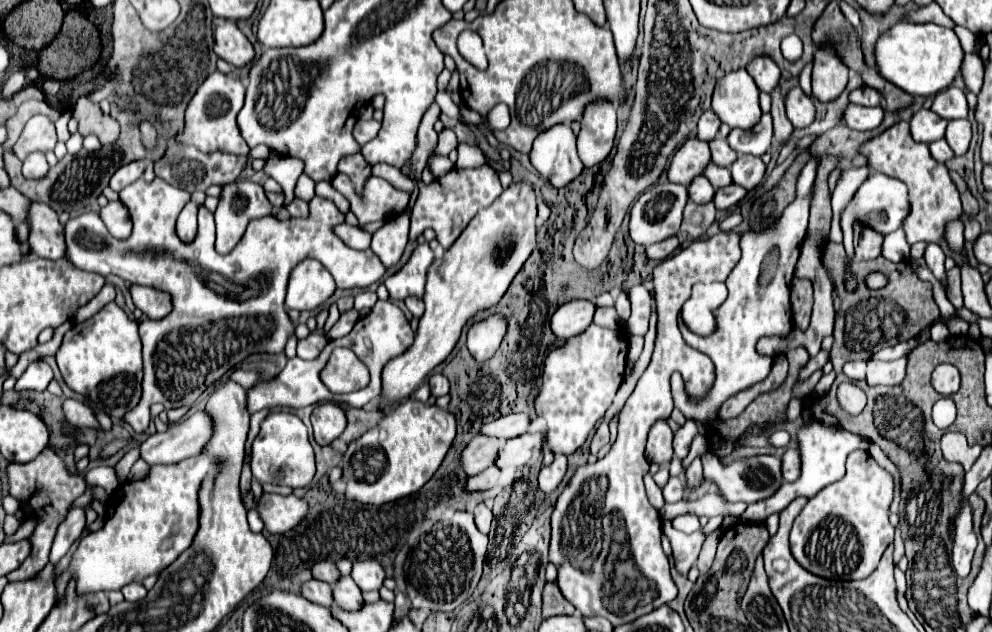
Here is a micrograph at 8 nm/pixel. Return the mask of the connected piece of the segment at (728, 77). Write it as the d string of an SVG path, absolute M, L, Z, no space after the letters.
M744 68L728 72L716 82L712 94L712 110L730 128L748 130L762 116L758 94L758 86Z

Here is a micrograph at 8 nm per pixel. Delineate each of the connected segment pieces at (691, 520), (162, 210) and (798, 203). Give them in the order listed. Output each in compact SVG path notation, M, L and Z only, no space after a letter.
M688 514L688 516L678 516L678 518L674 518L672 524L674 524L676 530L680 530L680 532L684 532L684 534L692 534L692 532L700 530L698 518L696 518L696 516L690 516L690 514Z
M144 178L132 182L120 192L122 204L130 210L134 230L128 240L114 240L110 244L110 232L100 220L96 212L82 214L78 218L72 218L64 226L64 238L66 238L66 260L70 260L76 268L96 272L102 276L114 274L122 280L128 280L132 284L144 284L152 288L166 290L172 294L174 310L170 316L162 320L144 320L140 324L140 338L142 338L142 354L144 354L144 382L142 382L142 400L140 404L128 412L124 418L136 434L144 432L150 420L150 406L154 402L164 404L166 410L180 408L180 406L192 406L196 398L216 380L220 380L232 366L236 366L240 360L244 360L248 354L254 352L272 352L278 354L284 350L284 344L290 334L294 334L294 324L290 322L284 306L286 296L286 284L292 268L302 258L314 258L318 260L334 278L336 286L342 290L352 288L366 288L374 282L378 282L386 268L380 262L380 258L374 252L356 252L348 248L340 238L334 236L332 226L344 222L344 214L332 204L332 200L326 200L322 196L314 196L310 200L310 216L308 220L292 218L288 222L276 220L274 216L264 216L258 220L250 220L244 236L236 244L236 248L222 256L214 248L216 232L214 232L214 216L206 210L206 206L198 206L198 234L194 242L184 244L174 230L176 218L181 211L178 207L178 199L186 199L185 190L174 188L166 184L162 178L154 178L152 182L144 182Z
M810 154L808 164L802 168L802 172L798 176L794 202L784 210L784 214L772 226L764 228L758 234L748 232L748 230L740 232L742 258L726 280L728 298L714 312L714 316L716 316L714 332L708 334L708 336L698 336L698 334L694 334L692 330L686 328L682 318L678 318L678 326L680 326L684 340L692 348L696 348L698 352L706 354L714 362L714 368L716 368L716 378L714 378L712 388L698 402L694 402L688 396L688 392L684 388L682 374L680 372L672 374L670 384L672 384L674 406L686 418L692 420L692 416L704 416L704 420L708 420L708 424L712 428L712 420L716 420L718 408L728 396L732 396L732 394L736 394L736 392L748 388L750 384L756 384L756 382L760 382L768 376L770 366L772 366L772 358L760 356L756 352L754 346L756 346L758 338L762 338L762 336L786 336L792 330L790 282L792 282L792 276L794 276L796 260L800 256L800 246L804 242L806 228L808 228L810 192L812 192L814 180L816 180L816 166L818 166L818 156Z

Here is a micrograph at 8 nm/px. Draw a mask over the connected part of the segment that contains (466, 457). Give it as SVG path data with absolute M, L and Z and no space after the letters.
M474 436L466 448L460 452L460 468L466 476L480 474L484 468L492 466L492 458L504 446L504 440L488 440L488 436Z

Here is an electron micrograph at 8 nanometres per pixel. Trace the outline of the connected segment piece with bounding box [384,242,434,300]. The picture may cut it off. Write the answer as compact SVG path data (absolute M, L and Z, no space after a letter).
M416 244L410 260L392 276L388 276L384 280L390 298L394 300L404 300L406 296L420 296L424 294L424 280L426 280L426 272L428 266L434 260L434 252L430 250L430 246L424 244Z

